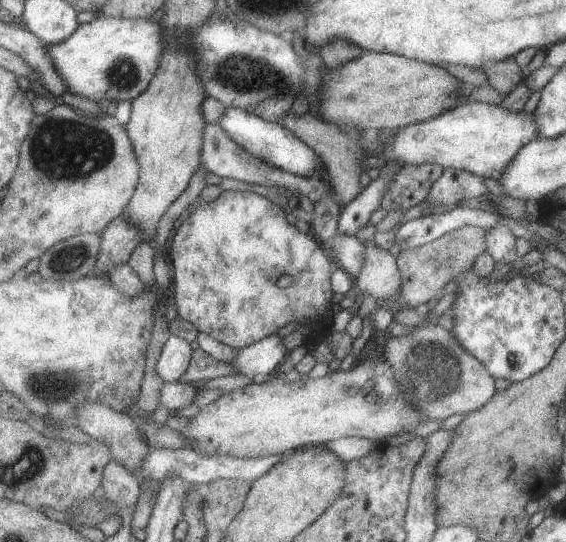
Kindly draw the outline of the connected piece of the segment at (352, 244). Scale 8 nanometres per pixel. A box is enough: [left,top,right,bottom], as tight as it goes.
[326,233,364,278]

